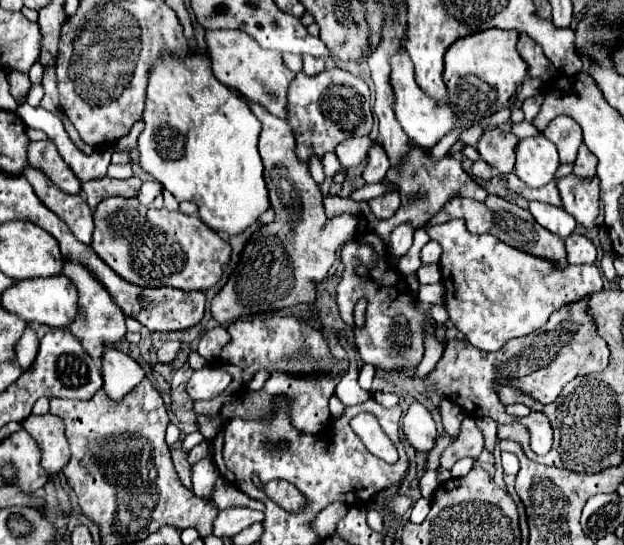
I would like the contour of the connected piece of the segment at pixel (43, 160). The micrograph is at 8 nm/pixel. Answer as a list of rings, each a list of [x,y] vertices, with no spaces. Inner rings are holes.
[[[50,140],[28,144],[28,164],[44,170],[50,176],[50,180],[58,188],[62,188],[64,192],[68,192],[68,194],[80,194],[82,192],[80,180],[70,170],[70,166],[62,160],[62,156],[58,154],[56,146]]]

